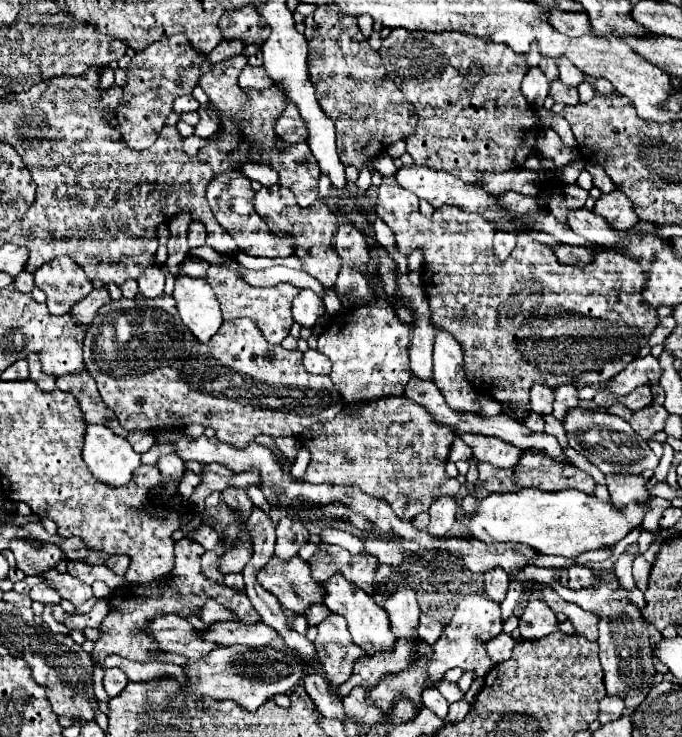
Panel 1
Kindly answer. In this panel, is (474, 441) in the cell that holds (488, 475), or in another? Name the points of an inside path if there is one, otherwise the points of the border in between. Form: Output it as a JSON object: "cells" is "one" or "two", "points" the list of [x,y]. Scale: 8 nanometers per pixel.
{"cells":"two","points":[[476,461],[488,462],[499,468],[511,469],[519,465],[524,451]]}

